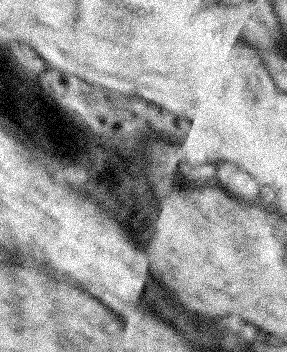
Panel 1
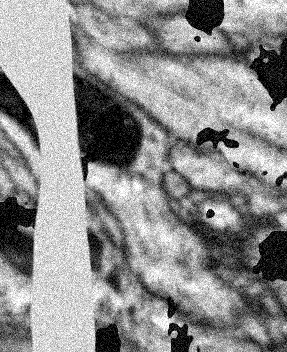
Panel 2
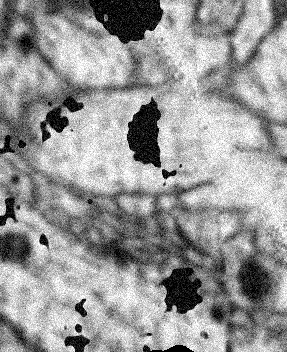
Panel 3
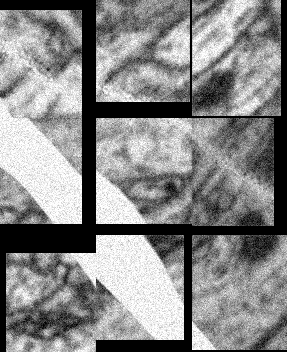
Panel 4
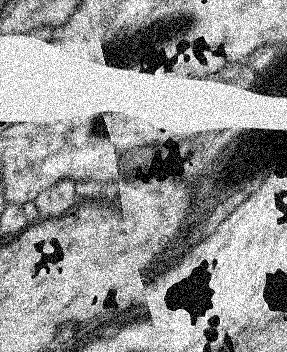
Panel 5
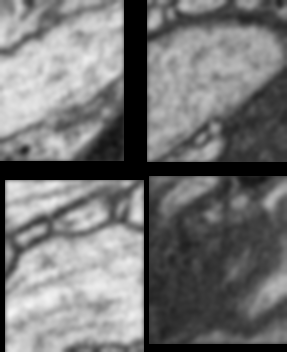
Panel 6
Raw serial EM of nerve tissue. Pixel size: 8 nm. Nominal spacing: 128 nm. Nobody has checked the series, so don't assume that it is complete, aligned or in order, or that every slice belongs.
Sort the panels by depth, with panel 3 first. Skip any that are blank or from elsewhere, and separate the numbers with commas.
3, 4, 2, 6, 1, 5

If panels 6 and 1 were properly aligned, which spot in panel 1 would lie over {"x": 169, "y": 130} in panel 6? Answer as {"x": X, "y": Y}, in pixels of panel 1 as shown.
{"x": 282, "y": 313}

